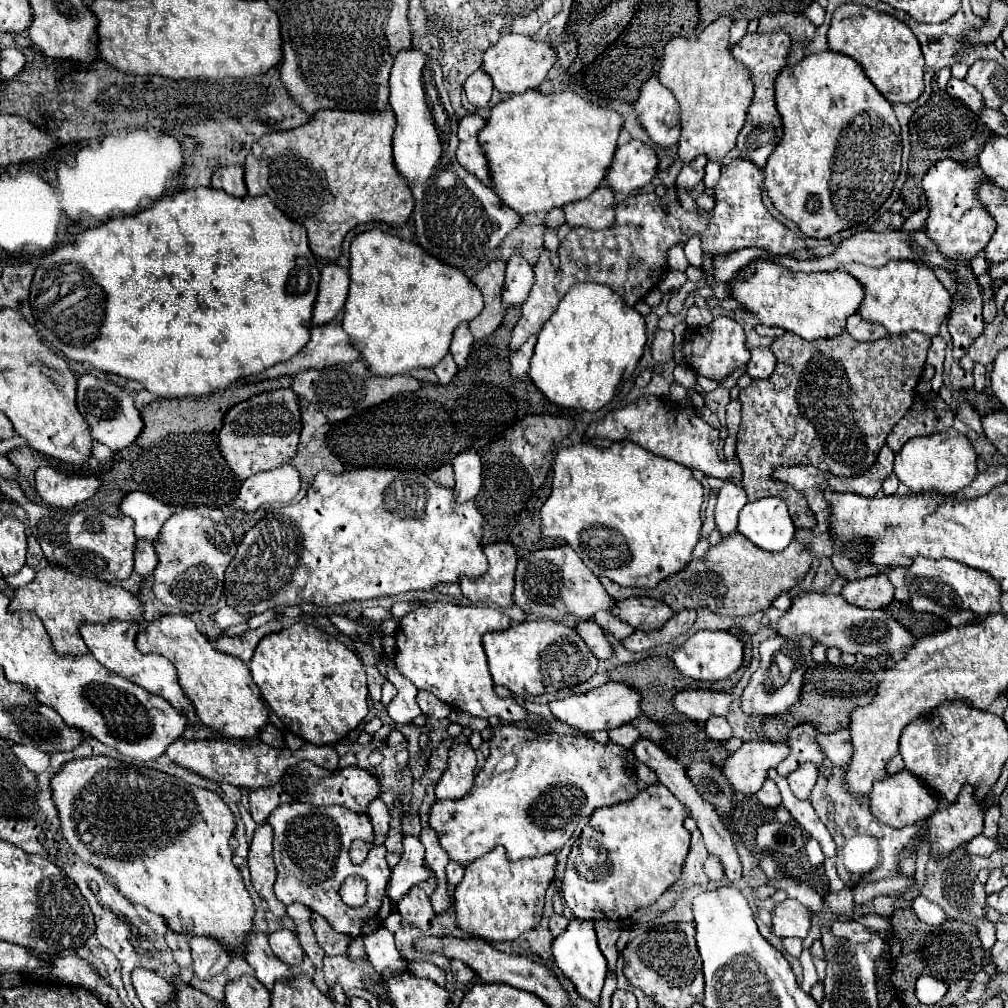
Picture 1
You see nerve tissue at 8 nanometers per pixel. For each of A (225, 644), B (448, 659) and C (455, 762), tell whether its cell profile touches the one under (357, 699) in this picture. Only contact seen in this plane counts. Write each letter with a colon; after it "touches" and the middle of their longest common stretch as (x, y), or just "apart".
A: touches (260, 640)
B: apart
C: apart

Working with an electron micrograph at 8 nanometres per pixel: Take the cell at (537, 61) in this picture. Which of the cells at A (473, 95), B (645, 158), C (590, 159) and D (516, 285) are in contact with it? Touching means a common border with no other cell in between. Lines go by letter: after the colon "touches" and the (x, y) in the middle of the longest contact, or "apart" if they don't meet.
A: touches (489, 76)
B: apart
C: touches (525, 90)
D: apart

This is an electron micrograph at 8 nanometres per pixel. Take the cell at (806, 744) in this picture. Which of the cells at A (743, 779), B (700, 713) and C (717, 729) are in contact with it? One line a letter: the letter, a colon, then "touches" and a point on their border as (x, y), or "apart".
A: touches (786, 756)
B: apart
C: apart

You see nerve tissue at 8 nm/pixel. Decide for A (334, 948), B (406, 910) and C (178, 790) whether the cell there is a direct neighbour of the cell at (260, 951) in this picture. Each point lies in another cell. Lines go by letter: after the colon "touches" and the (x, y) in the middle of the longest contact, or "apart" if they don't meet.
A: apart
B: apart
C: touches (245, 941)

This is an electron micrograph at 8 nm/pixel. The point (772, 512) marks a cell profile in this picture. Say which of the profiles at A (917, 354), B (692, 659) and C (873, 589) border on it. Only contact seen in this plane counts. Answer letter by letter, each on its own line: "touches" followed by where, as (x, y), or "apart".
A: touches (785, 504)
B: apart
C: apart

